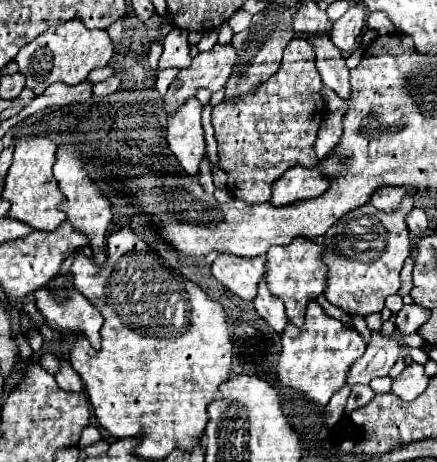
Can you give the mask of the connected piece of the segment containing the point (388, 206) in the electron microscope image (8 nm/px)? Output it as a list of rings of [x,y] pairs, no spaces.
[[[382,187],[382,191],[378,191],[378,195],[372,195],[370,203],[378,211],[394,213],[394,211],[398,211],[404,197],[406,197],[406,187]]]

